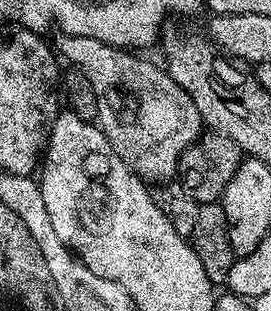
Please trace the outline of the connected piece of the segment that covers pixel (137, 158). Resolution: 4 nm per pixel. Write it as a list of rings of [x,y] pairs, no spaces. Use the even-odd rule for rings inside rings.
[[[63,35],[58,39],[58,56],[64,62],[71,61],[70,68],[89,83],[95,96],[94,120],[115,154],[144,182],[172,180],[180,155],[199,140],[205,129],[197,103],[162,64],[154,65],[138,52],[106,45],[92,37]]]

